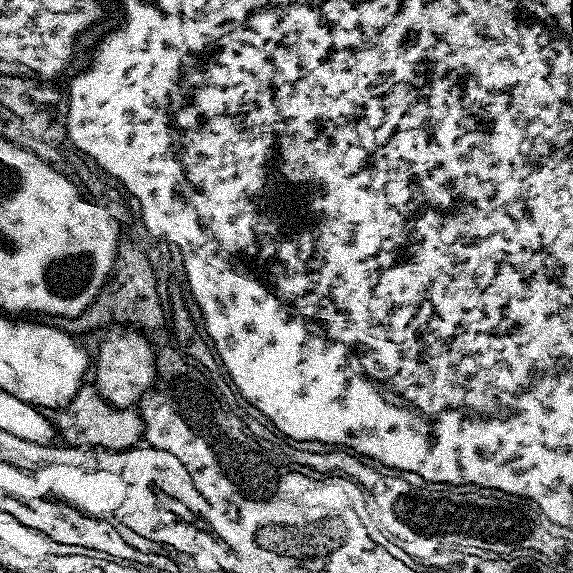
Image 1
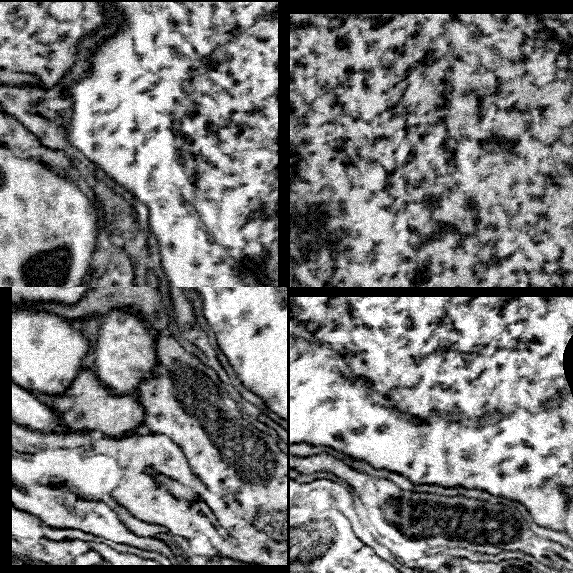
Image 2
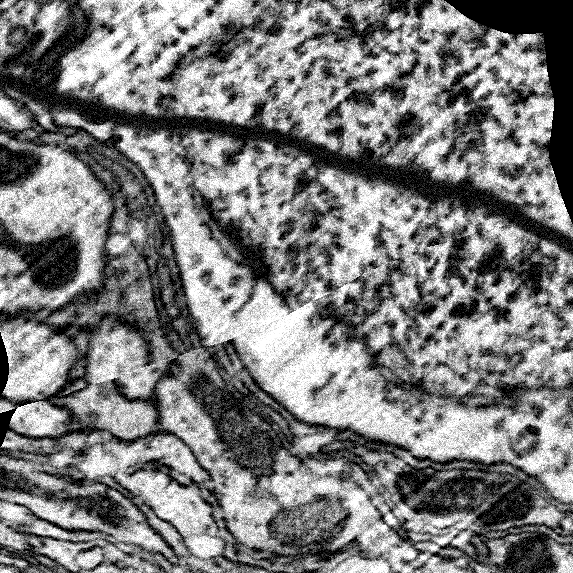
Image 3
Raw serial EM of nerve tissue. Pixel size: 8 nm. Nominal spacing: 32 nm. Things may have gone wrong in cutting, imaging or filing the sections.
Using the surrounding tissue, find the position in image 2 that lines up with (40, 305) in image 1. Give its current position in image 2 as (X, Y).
(36, 289)

